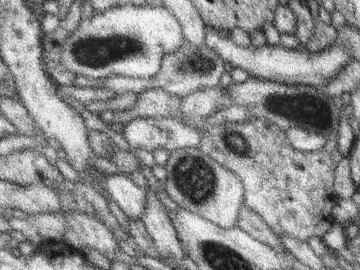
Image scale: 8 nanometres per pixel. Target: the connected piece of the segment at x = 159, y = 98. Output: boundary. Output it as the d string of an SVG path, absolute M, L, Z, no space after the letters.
M160 89L140 91L128 113L132 117L170 117L201 133L198 149L234 173L243 187L243 205L254 211L274 235L290 235L306 242L309 237L322 237L333 222L330 215L336 202L333 193L333 165L331 153L324 150L300 153L291 149L285 131L262 118L250 118L244 122L208 125L202 117L184 117L178 106L181 99Z

